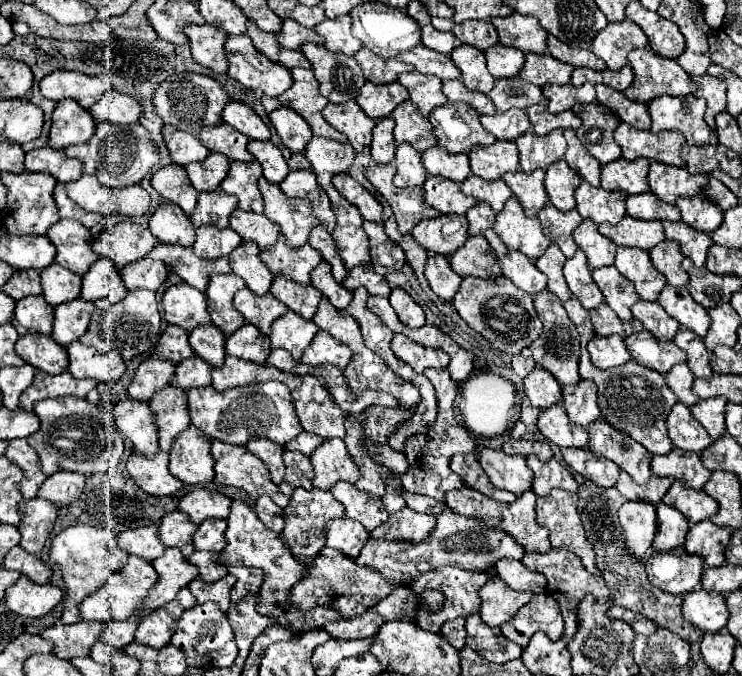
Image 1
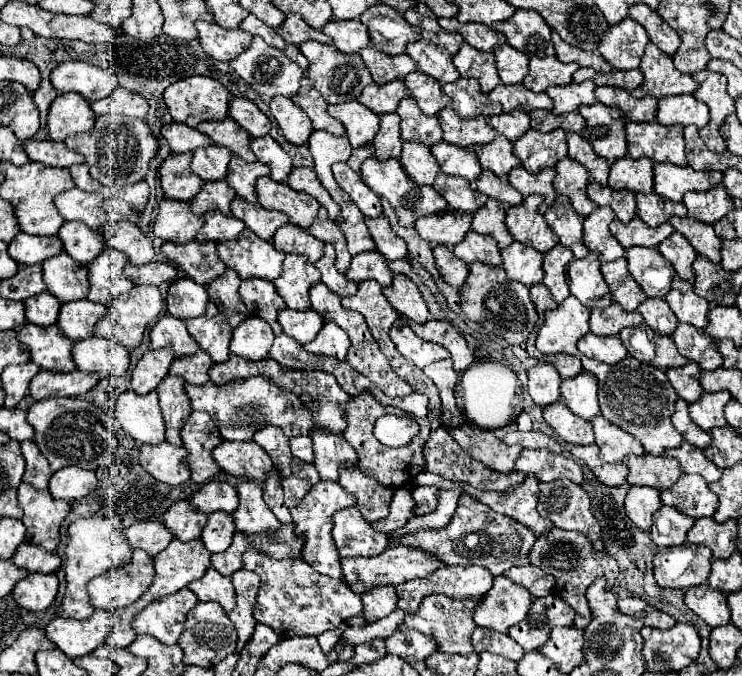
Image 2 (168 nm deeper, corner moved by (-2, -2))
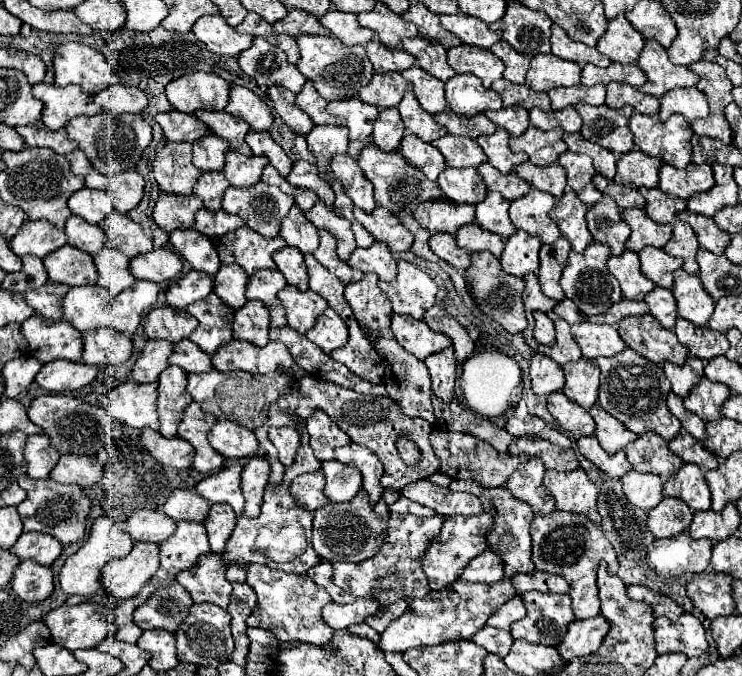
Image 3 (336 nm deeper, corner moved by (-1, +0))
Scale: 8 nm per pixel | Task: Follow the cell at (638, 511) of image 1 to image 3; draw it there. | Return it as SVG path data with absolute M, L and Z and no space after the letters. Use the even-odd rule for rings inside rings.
M631 471L629 475L621 477L623 481L623 493L637 509L643 509L645 513L651 511L659 501L665 497L661 491L661 479L653 477L649 473L637 473Z

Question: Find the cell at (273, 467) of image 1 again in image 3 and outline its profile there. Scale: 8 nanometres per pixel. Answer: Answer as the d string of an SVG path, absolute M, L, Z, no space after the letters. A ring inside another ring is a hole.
M283 425L283 427L269 427L269 441L277 447L279 451L279 461L283 467L293 465L295 451L299 447L299 433L295 427Z

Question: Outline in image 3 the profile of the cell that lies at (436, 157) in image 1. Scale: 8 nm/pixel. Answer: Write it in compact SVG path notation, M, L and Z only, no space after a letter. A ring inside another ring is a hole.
M445 135L437 141L433 141L433 145L441 151L441 155L445 157L445 163L449 167L479 167L481 163L487 161L483 149L469 137L455 137L455 135Z

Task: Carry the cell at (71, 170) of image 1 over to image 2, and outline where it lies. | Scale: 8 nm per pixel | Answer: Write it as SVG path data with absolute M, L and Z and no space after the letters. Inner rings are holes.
M26 139L22 141L22 145L30 161L40 161L50 167L72 167L72 165L84 163L84 157L80 153L70 151L66 143L56 143L52 139L46 139L46 141Z

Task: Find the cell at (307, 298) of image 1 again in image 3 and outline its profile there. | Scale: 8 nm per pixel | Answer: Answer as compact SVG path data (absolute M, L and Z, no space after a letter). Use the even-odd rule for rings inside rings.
M283 247L273 255L273 261L277 265L277 269L285 275L287 285L297 287L299 291L307 291L307 267L305 267L305 259L303 253L299 249L293 247Z

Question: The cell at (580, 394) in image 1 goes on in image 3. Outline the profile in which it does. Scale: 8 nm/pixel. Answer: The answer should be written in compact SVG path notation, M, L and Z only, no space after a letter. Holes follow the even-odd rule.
M581 359L563 367L565 387L563 393L589 411L597 401L599 389L599 369L591 359Z

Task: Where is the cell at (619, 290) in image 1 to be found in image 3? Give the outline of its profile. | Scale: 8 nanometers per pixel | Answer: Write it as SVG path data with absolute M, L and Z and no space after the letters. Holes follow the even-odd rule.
M623 251L619 257L611 257L607 267L609 273L617 277L625 299L643 301L643 297L653 291L653 283L639 271L639 257L635 251Z

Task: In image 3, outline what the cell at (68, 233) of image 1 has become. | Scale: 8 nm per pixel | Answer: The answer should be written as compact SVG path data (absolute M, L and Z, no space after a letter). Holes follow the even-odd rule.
M71 215L67 219L65 235L67 235L71 247L77 247L77 249L81 249L89 255L99 253L107 245L105 233L101 233L101 227L93 225L93 223L87 223L85 219L81 219L77 215Z

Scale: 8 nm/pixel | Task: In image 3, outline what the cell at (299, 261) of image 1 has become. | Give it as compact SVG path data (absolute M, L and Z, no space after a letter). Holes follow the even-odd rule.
M293 205L289 215L281 221L281 231L279 237L287 241L287 245L297 247L301 253L313 253L319 245L319 233L311 225L311 221L305 219L301 209Z

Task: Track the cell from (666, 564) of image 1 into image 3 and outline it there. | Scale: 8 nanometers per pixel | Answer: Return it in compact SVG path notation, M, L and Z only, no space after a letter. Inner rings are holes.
M687 533L671 539L655 539L649 547L649 567L659 577L703 573L711 559L711 541L695 541Z

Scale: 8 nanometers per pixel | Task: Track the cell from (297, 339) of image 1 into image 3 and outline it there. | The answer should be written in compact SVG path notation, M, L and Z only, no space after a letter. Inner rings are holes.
M289 285L277 297L285 307L289 327L301 335L305 335L317 323L321 313L327 309L327 301L317 293L313 291L301 293Z

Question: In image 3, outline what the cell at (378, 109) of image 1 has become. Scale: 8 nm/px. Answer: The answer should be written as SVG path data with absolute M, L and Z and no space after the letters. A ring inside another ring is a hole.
M387 73L373 75L373 79L359 91L359 97L369 105L387 109L397 107L407 91L411 91L411 85L401 77L401 73Z

